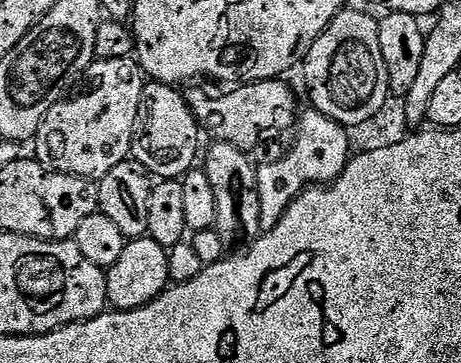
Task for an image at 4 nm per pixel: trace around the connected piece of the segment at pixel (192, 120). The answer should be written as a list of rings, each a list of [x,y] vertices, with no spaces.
[[[147,81],[140,92],[140,112],[136,116],[136,128],[134,129],[134,139],[130,145],[130,152],[133,161],[144,164],[144,168],[149,170],[151,175],[158,180],[178,180],[187,170],[195,165],[194,157],[199,157],[198,134],[200,127],[198,119],[194,116],[191,103],[186,103],[186,98],[181,94],[181,89],[167,86],[165,82]]]

